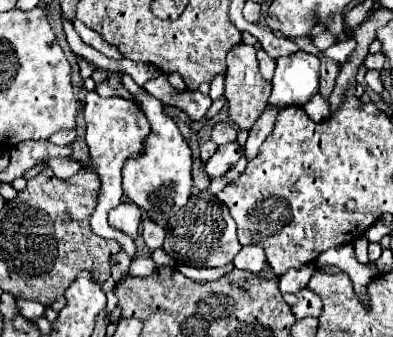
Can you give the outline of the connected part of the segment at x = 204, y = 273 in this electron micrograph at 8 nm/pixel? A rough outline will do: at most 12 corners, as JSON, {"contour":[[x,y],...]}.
{"contour":[[233,263],[219,268],[178,266],[194,282],[214,282],[230,274]]}

